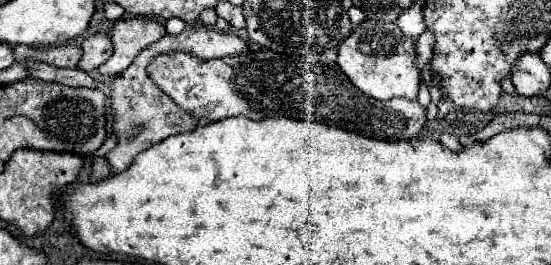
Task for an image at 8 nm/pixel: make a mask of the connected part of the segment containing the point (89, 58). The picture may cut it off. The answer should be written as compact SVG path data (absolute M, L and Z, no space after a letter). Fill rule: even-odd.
M94 34L94 36L90 36L90 38L86 38L82 42L82 48L84 48L84 56L82 56L80 64L78 64L78 70L84 70L84 72L96 70L112 54L110 34Z

